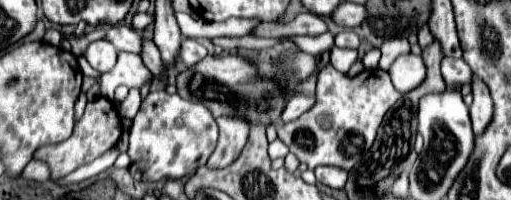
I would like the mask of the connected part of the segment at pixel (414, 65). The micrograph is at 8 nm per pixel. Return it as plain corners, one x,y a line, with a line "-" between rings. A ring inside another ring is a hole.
405,53
393,61
389,75
391,75
393,85
399,93
409,93
425,79
426,66
421,55

